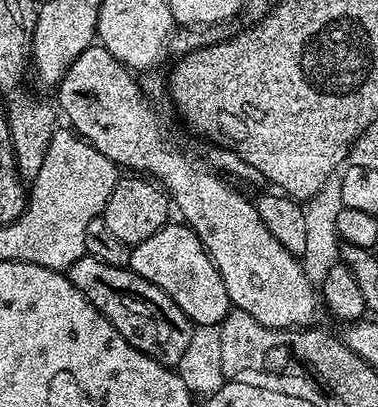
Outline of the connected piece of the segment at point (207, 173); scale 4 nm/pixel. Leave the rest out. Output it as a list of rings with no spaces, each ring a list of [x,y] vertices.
[[[91,46],[88,50],[84,50],[84,54],[80,54],[80,58],[76,58],[76,62],[72,62],[72,66],[68,66],[68,70],[64,74],[64,78],[58,85],[56,85],[56,93],[58,92],[58,100],[56,99],[57,107],[60,109],[61,115],[66,116],[70,121],[68,121],[69,127],[73,131],[77,132],[82,139],[88,141],[96,150],[100,150],[100,154],[104,154],[104,158],[108,158],[114,165],[119,169],[129,170],[134,174],[145,174],[147,177],[153,178],[165,191],[168,193],[173,207],[178,212],[181,219],[184,221],[186,227],[191,228],[195,234],[200,238],[200,242],[204,246],[204,250],[212,258],[212,262],[216,266],[216,270],[220,274],[220,278],[224,282],[224,290],[228,290],[228,298],[230,299],[231,305],[237,311],[243,312],[244,314],[252,314],[252,318],[256,318],[256,322],[260,322],[264,326],[269,328],[288,328],[291,330],[297,330],[299,328],[305,328],[307,326],[313,325],[314,320],[318,316],[318,308],[320,312],[320,296],[314,288],[310,285],[310,280],[306,277],[306,272],[302,269],[302,264],[295,253],[284,250],[284,246],[280,246],[280,242],[276,242],[276,238],[272,238],[271,232],[268,230],[268,226],[264,226],[264,222],[260,218],[255,201],[245,200],[236,189],[230,184],[225,184],[204,161],[198,156],[193,156],[186,148],[181,148],[176,141],[170,137],[170,132],[168,129],[162,125],[162,120],[160,117],[154,113],[154,108],[152,105],[146,101],[146,96],[142,93],[142,88],[140,85],[134,81],[135,73],[129,68],[125,68],[123,64],[120,63],[116,58],[112,58],[112,54],[108,54],[108,50],[101,46]]]

